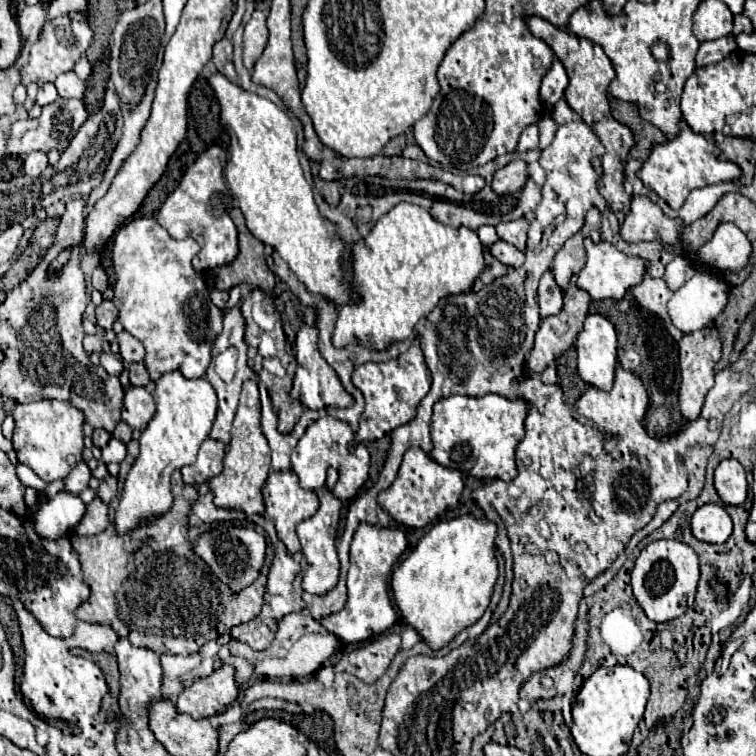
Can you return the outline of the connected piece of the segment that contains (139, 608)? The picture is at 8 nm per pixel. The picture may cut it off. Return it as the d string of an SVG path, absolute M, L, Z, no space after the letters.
M180 470L172 474L170 484L172 484L172 494L174 494L174 504L160 518L152 522L144 522L126 534L118 534L116 526L110 524L102 534L70 538L72 548L80 556L84 584L88 582L92 590L90 598L78 606L76 616L84 622L110 626L118 636L128 638L134 646L150 648L156 654L188 656L188 654L198 652L198 648L204 642L216 640L218 636L226 634L232 626L250 622L260 614L260 608L264 604L262 598L266 592L266 576L268 576L274 552L270 546L267 546L266 560L258 580L250 588L244 588L240 594L232 594L222 582L216 582L216 578L208 574L208 566L204 566L204 562L200 562L200 558L192 554L192 542L196 540L196 530L190 530L188 514L190 514L192 502L198 496L196 488L182 480Z

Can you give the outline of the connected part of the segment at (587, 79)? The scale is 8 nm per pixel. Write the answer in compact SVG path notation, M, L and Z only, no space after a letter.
M526 14L524 20L526 20L530 32L536 38L544 40L552 48L554 56L564 64L564 68L568 72L568 78L570 78L568 88L564 90L564 100L568 102L568 106L574 112L578 112L582 116L582 120L586 124L592 126L592 130L600 138L602 146L606 148L606 152L602 156L604 172L598 178L598 190L606 198L610 210L622 222L624 216L628 214L628 206L630 206L630 194L626 194L624 186L622 186L624 184L624 164L626 164L626 158L628 158L628 152L632 148L634 138L632 138L632 132L628 130L628 126L616 122L612 118L612 114L610 114L610 106L608 106L608 98L606 98L606 86L616 76L614 68L612 68L612 62L608 60L608 56L604 54L604 50L598 44L594 44L594 42L590 42L586 38L580 38L580 36L574 36L568 30L558 28L558 26L550 24L548 20L536 16L536 14Z

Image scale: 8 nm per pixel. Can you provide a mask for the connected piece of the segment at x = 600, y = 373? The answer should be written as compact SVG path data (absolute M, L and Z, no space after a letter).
M600 314L586 316L584 330L576 340L578 374L590 386L610 390L614 384L618 340L614 326Z

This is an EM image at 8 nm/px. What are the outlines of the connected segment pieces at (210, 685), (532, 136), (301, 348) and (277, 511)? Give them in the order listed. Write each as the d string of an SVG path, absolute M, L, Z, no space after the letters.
M220 666L206 678L194 680L184 688L176 700L176 708L192 718L210 718L220 714L228 704L238 698L238 688L234 682L234 668Z
M528 126L518 140L516 152L528 152L534 148L538 148L538 126Z
M302 326L296 334L296 374L294 374L294 388L292 388L292 398L300 400L306 408L314 408L314 410L322 410L326 406L338 406L338 408L346 408L352 406L354 398L352 394L348 394L338 378L338 374L334 372L334 368L322 358L322 354L318 352L318 328L316 326Z
M280 470L280 472L272 472L262 488L264 494L264 502L266 502L266 512L264 518L272 520L276 526L276 532L280 536L280 540L286 544L288 554L296 554L300 550L300 540L296 536L296 526L310 518L316 510L318 510L318 496L312 490L302 490L298 486L298 476L292 470Z

